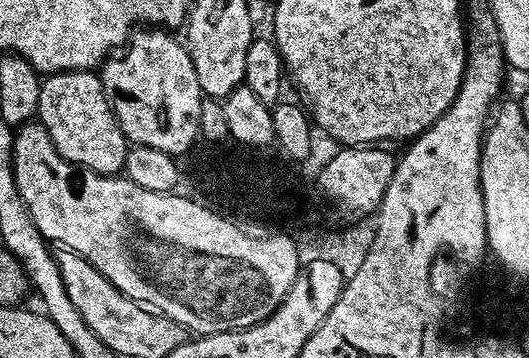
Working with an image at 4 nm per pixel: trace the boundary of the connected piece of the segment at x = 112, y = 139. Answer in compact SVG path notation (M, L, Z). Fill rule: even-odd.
M77 69L49 74L40 87L36 117L48 131L56 151L68 164L109 177L125 170L128 142L118 125L102 86L102 78L97 72Z

